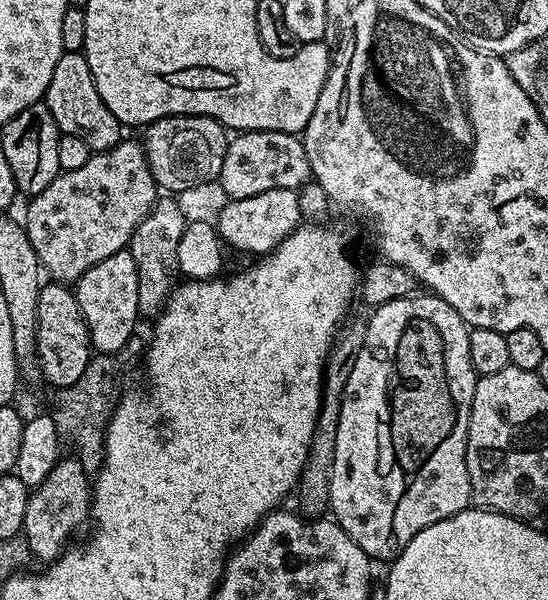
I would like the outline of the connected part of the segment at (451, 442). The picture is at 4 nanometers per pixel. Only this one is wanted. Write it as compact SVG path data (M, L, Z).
M415 294L405 296L392 302L384 302L373 309L368 316L366 337L364 346L360 346L360 354L356 354L356 362L352 366L352 374L348 374L348 386L344 386L344 398L340 406L340 426L336 429L336 458L332 458L330 467L330 507L329 515L335 524L339 524L375 561L386 560L393 562L398 555L420 534L420 530L428 530L436 522L444 522L444 518L452 518L460 514L464 509L471 507L470 479L468 478L468 466L466 465L466 443L468 442L468 418L472 410L472 394L474 393L474 381L476 373L472 362L468 358L468 326L444 302L433 294Z

